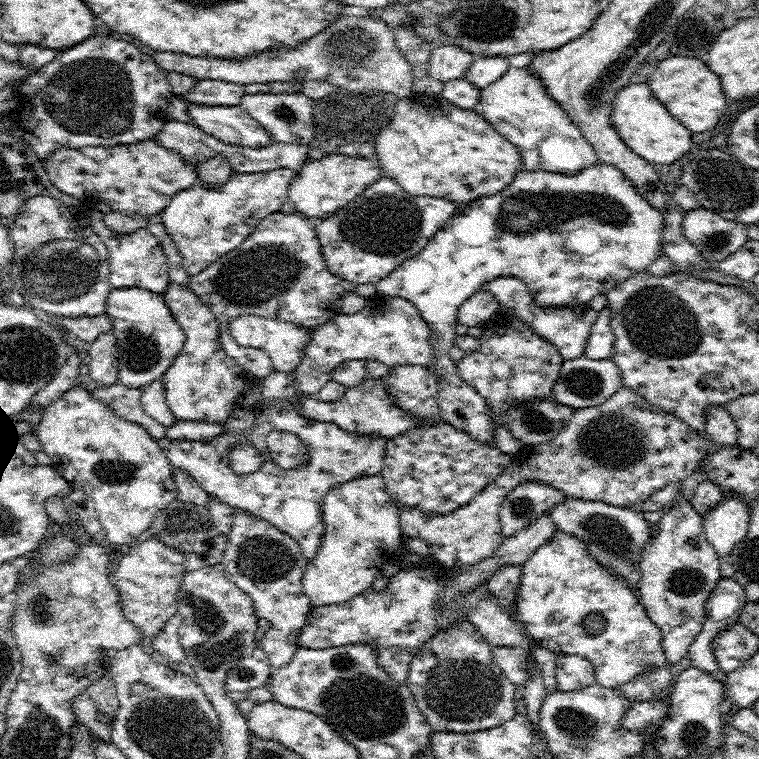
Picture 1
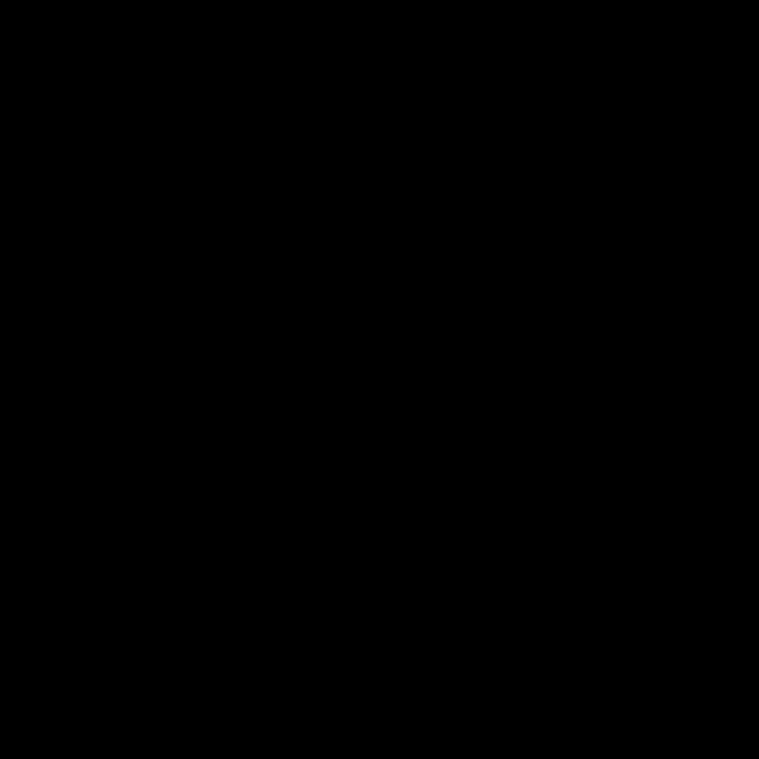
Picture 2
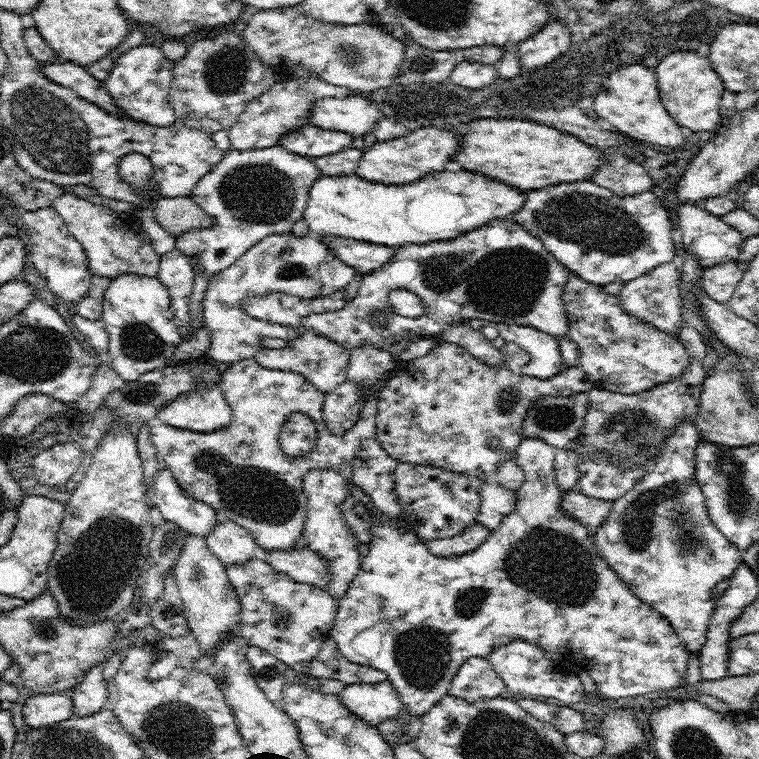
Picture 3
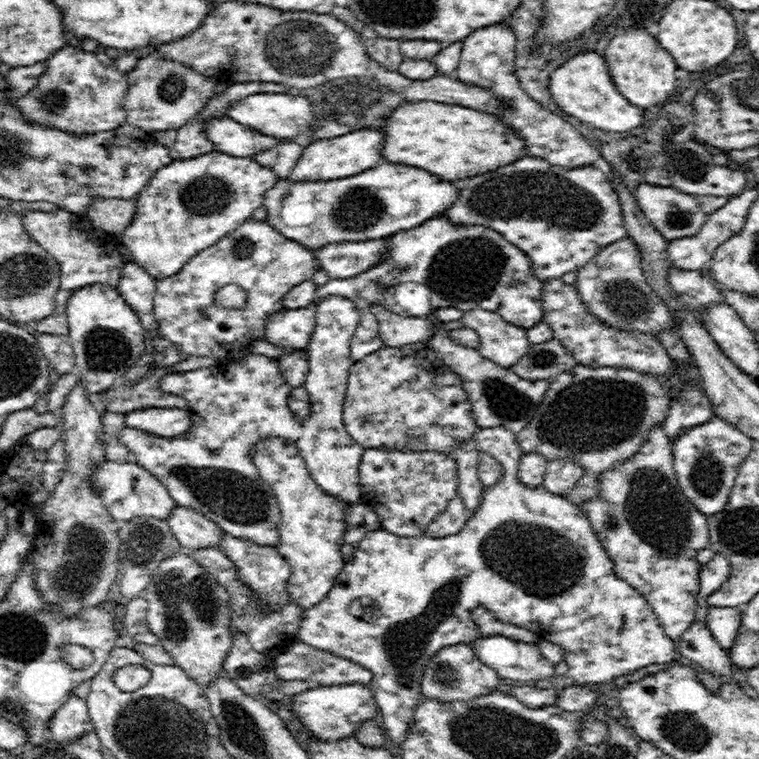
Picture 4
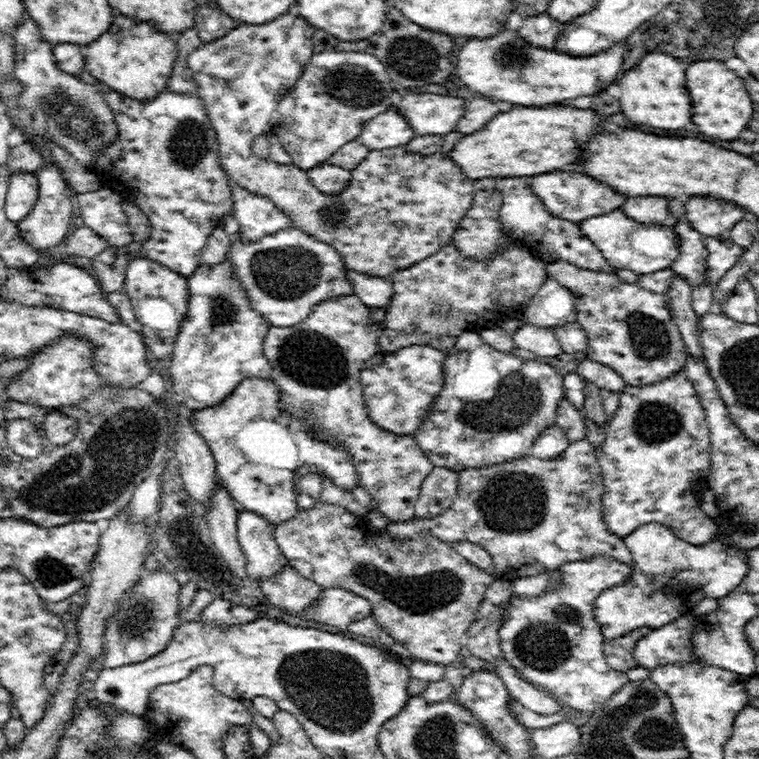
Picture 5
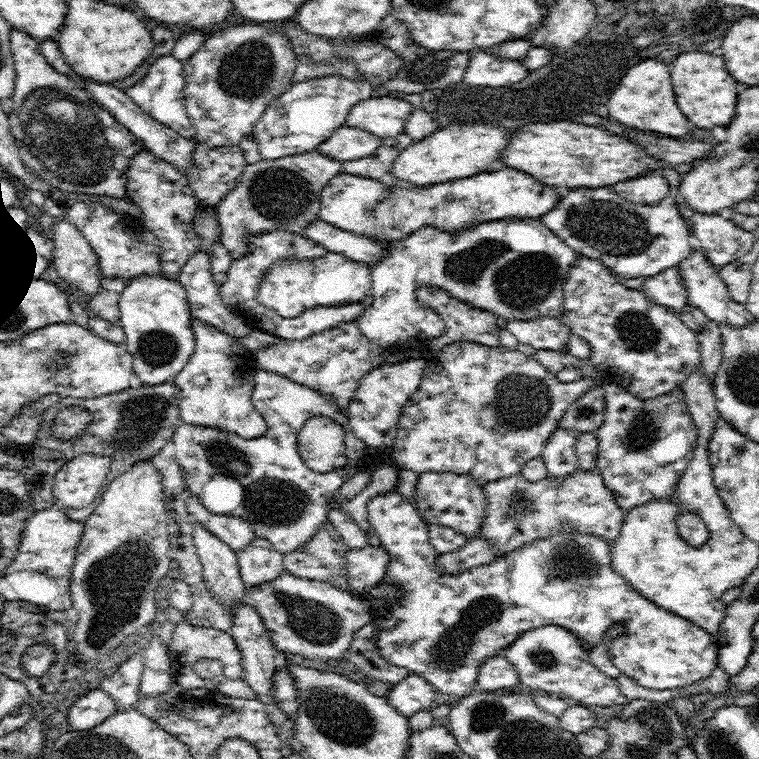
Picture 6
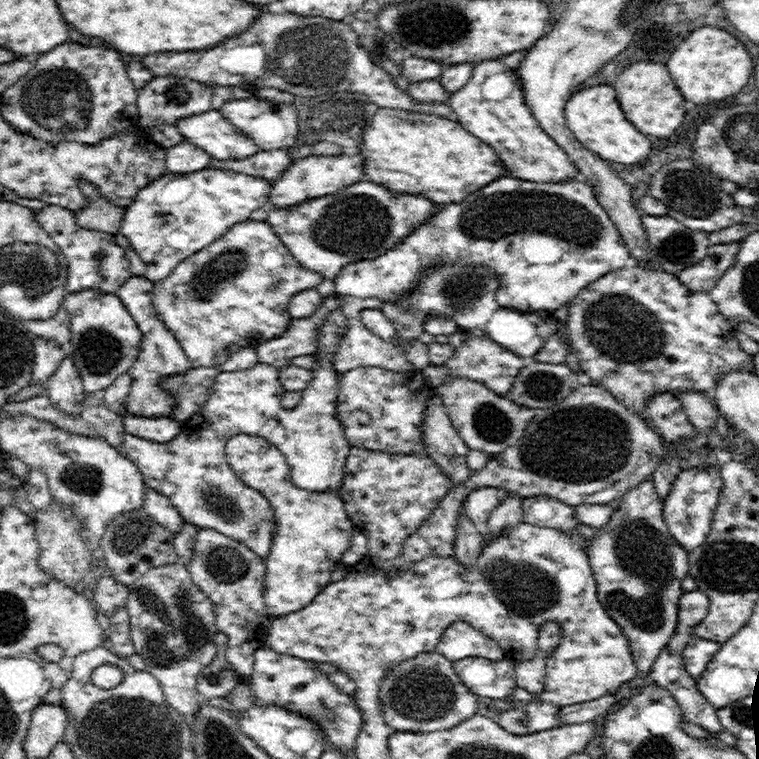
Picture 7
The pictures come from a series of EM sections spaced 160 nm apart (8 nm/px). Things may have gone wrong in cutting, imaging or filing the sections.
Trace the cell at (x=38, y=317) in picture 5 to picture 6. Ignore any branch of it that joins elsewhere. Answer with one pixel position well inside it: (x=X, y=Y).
(x=64, y=359)

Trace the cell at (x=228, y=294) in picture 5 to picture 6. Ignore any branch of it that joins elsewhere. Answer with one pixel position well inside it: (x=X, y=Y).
(x=216, y=388)

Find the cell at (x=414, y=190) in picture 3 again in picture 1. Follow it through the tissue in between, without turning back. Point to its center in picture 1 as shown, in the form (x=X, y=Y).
(x=384, y=227)

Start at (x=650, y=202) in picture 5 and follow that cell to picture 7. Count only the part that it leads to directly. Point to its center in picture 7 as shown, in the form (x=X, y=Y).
(x=493, y=106)

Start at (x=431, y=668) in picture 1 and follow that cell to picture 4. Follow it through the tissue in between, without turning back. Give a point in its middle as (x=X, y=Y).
(x=455, y=675)

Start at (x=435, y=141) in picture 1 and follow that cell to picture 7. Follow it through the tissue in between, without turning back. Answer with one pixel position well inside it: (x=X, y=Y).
(x=408, y=152)

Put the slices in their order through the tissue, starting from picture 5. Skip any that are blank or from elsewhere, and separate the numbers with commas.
5, 6, 3, 4, 7, 1

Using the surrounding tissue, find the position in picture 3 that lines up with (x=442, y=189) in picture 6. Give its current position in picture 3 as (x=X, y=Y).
(x=427, y=187)

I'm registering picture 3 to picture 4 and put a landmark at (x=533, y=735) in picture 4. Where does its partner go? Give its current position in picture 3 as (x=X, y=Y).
(x=547, y=751)

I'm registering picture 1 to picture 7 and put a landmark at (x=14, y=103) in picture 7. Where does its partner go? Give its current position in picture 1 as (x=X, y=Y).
(x=52, y=99)

